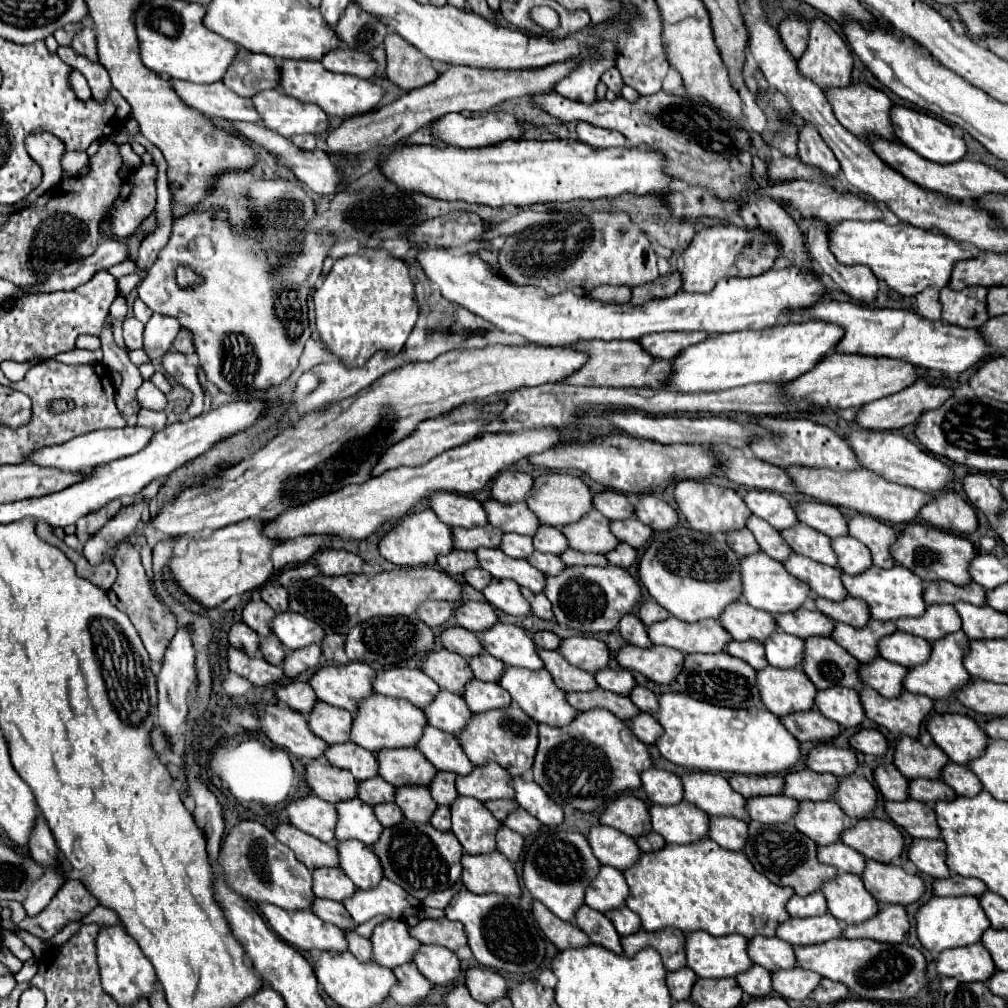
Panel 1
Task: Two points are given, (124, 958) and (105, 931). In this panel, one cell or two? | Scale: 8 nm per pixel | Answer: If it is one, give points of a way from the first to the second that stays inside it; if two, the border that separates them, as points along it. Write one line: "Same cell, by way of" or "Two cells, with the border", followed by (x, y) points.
Same cell, by way of (116, 948), (108, 942)

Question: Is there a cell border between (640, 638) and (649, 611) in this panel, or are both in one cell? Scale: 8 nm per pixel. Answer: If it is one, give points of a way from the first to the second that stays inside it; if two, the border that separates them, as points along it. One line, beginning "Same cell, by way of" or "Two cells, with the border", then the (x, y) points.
Two cells, with the border (636, 612), (637, 615), (640, 617), (640, 620), (642, 620), (642, 622), (647, 627)

